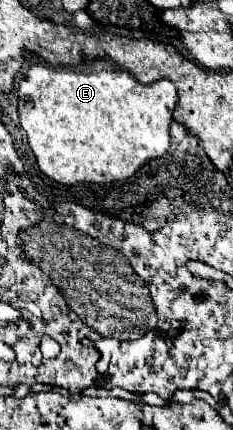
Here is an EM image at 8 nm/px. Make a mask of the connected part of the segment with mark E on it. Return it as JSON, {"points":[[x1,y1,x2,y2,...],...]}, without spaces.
{"points":[[36,61,30,65,30,69,24,69,20,73,20,81,18,81,18,117,20,117,20,125,22,129,26,131,28,135,28,145,36,157,36,163,40,167,40,171,56,181,56,183,62,183,62,185,78,185,78,183,96,183,96,185,106,185,106,183,114,183,114,181,126,181,130,179,144,163,152,161,152,159,158,159,162,155,168,153,168,147,170,147,170,123,172,123,172,111,176,109,178,105,178,93,176,93,176,87,162,79,162,81,156,81,154,85,142,85,142,83,136,83,134,77,130,73,126,73,124,69,104,69,104,71,98,71,98,73,84,73,84,71,78,71,78,69,66,69,66,67,58,67,54,69,52,65,46,65,44,61]]}

